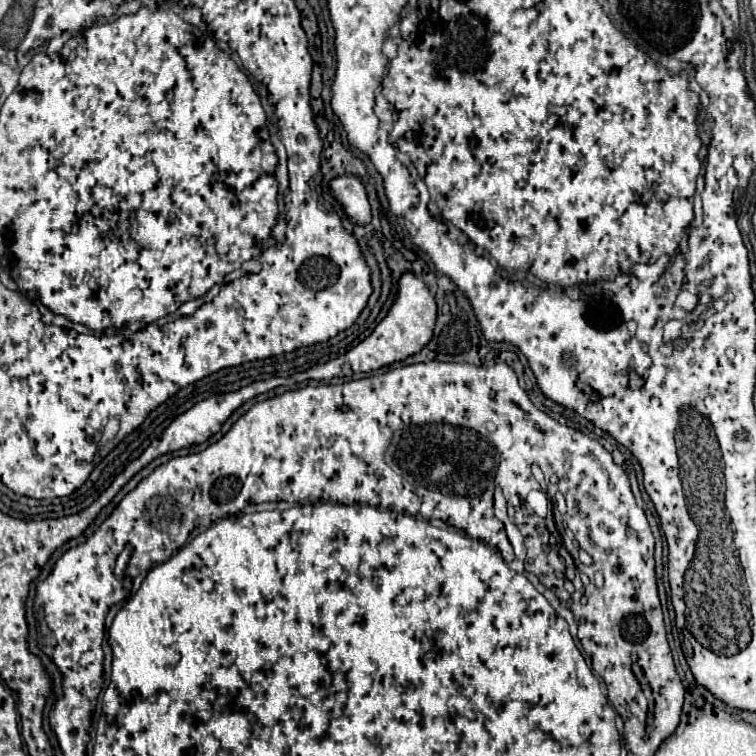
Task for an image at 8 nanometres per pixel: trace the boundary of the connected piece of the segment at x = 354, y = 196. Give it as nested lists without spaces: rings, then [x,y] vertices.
[[[340,175],[334,177],[330,183],[330,193],[332,197],[342,205],[344,213],[348,215],[348,219],[356,225],[368,225],[372,219],[372,211],[370,211],[370,203],[364,191],[364,185],[360,183],[358,177],[354,175]]]

